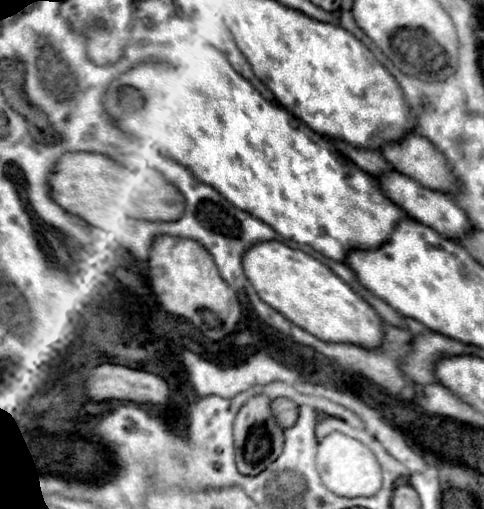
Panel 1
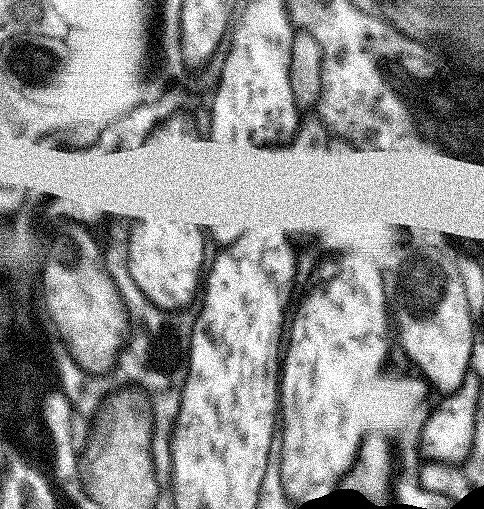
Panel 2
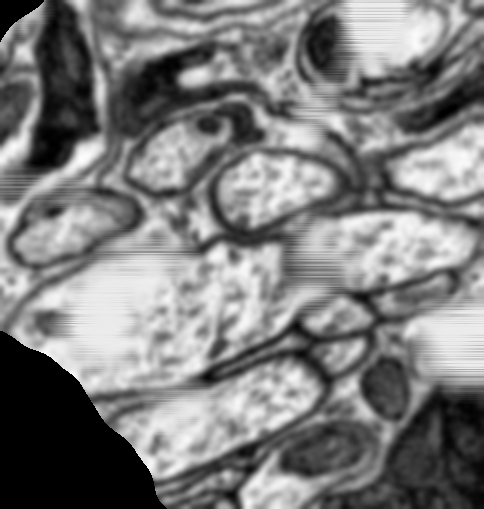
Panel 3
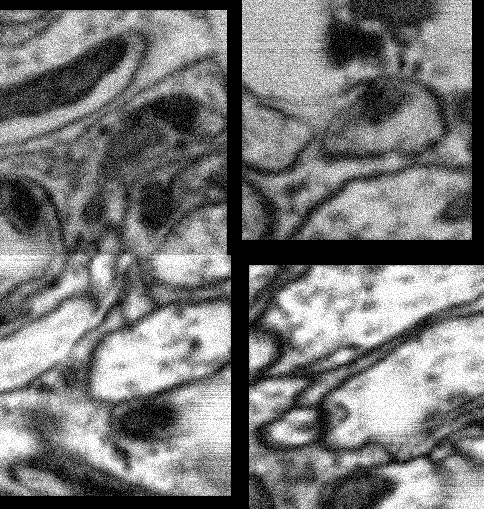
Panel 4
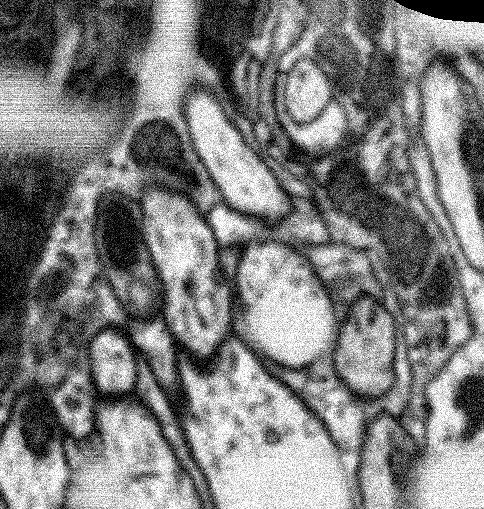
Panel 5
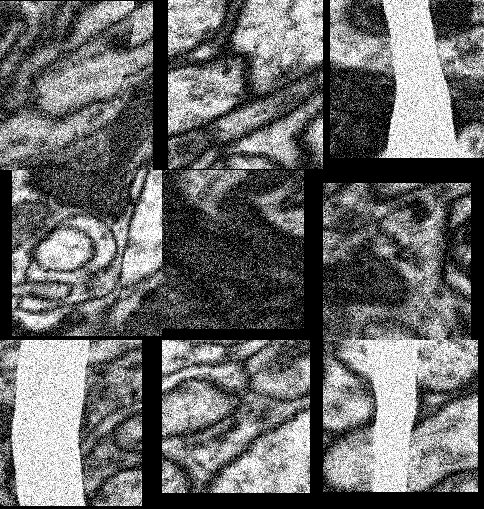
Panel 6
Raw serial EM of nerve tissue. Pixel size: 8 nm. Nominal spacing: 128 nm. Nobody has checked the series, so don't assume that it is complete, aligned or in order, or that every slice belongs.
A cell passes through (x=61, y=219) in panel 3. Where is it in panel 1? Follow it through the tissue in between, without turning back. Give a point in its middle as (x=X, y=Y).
(x=91, y=187)

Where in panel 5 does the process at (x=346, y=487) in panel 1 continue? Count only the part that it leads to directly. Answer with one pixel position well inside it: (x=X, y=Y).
(x=307, y=94)

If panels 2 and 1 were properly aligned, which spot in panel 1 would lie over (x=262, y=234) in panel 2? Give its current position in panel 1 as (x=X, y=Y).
(x=349, y=205)

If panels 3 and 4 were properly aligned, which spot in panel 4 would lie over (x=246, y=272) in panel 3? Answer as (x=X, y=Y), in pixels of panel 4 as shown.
(x=279, y=317)

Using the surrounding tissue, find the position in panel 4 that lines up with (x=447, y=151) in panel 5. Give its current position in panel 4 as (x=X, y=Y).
(x=39, y=122)

